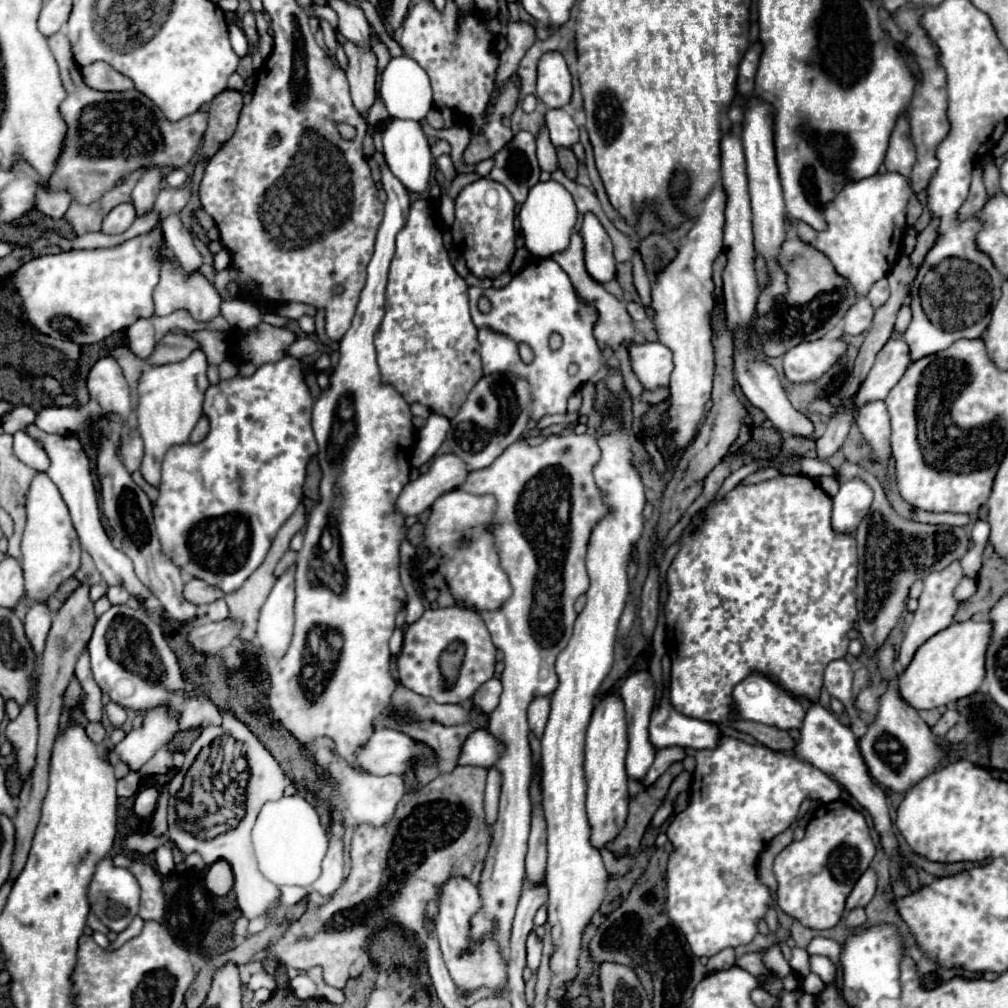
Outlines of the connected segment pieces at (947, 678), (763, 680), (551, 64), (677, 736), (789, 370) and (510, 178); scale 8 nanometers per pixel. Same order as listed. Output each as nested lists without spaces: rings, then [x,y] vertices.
[[[971,617],[963,623],[949,625],[925,641],[917,649],[911,665],[899,675],[901,697],[915,709],[935,709],[979,691],[985,679],[985,649],[989,647],[989,629],[993,629],[989,619]]]
[[[749,675],[747,679],[743,679],[735,691],[733,691],[733,699],[735,699],[735,709],[739,713],[739,719],[749,719],[749,721],[759,721],[765,725],[773,725],[773,727],[781,727],[781,729],[797,729],[803,725],[803,717],[805,717],[805,709],[799,705],[799,701],[789,695],[787,691],[779,689],[773,681],[769,681],[767,677],[761,675]]]
[[[543,53],[537,65],[537,97],[547,107],[565,107],[571,101],[571,75],[561,53]]]
[[[663,697],[659,709],[655,709],[651,715],[649,735],[655,749],[663,749],[669,745],[713,749],[719,741],[719,727],[709,721],[681,715],[673,709],[669,697]]]
[[[821,337],[817,341],[803,341],[785,353],[785,377],[793,383],[813,383],[821,379],[845,353],[847,343],[843,339]]]
[[[519,131],[495,157],[489,177],[509,189],[517,203],[523,203],[529,189],[539,183],[539,163],[535,157],[535,137]]]

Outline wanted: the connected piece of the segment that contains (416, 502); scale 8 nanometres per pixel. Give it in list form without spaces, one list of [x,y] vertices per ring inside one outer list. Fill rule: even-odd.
[[[447,453],[437,457],[425,475],[405,485],[395,503],[397,511],[405,517],[421,515],[425,509],[433,505],[437,497],[457,489],[465,481],[467,473],[469,471],[465,469],[465,463],[457,455]]]

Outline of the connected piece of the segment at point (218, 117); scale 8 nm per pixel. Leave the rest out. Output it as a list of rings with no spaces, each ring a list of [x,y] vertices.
[[[225,89],[217,97],[213,97],[209,105],[209,121],[207,131],[203,135],[203,147],[201,147],[201,159],[211,159],[225,141],[235,133],[237,121],[243,107],[243,95],[239,91]]]

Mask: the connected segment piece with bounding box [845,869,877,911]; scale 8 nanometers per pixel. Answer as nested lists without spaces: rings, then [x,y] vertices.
[[[867,869],[853,887],[853,893],[849,893],[849,901],[845,901],[845,911],[851,911],[853,907],[865,907],[875,895],[875,885],[877,875],[873,869]]]

